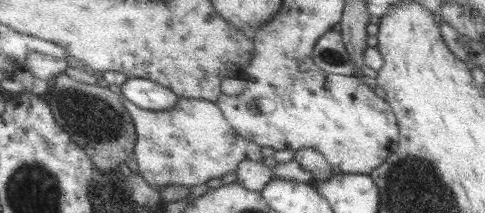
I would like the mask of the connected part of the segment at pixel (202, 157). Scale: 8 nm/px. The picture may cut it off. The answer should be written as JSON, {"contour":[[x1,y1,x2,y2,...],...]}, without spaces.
{"contour":[[126,98,123,103,130,111,137,133,134,156,140,175,158,191,162,186,202,185,236,171,244,159,256,162,263,159,262,146,238,135,216,102,180,98,166,111,142,109]]}

